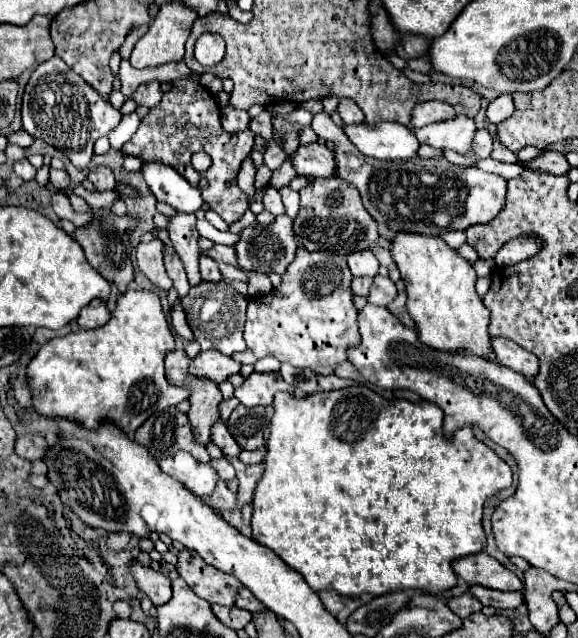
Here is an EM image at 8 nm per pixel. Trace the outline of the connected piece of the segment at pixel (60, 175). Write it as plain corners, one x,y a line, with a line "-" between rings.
50,168
50,184
56,188
56,190
64,190
68,184
70,184
70,176
66,170
54,170

